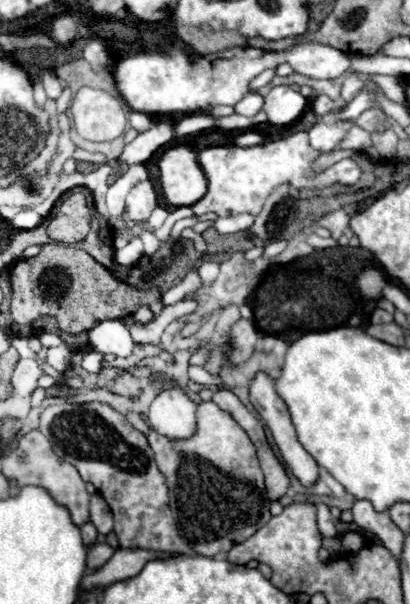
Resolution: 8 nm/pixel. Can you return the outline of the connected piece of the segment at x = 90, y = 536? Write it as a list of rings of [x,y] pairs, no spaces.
[[[86,523],[84,527],[80,527],[80,531],[82,531],[82,541],[84,541],[84,547],[92,547],[92,543],[96,543],[96,537],[98,537],[96,527],[94,527],[92,523]]]

